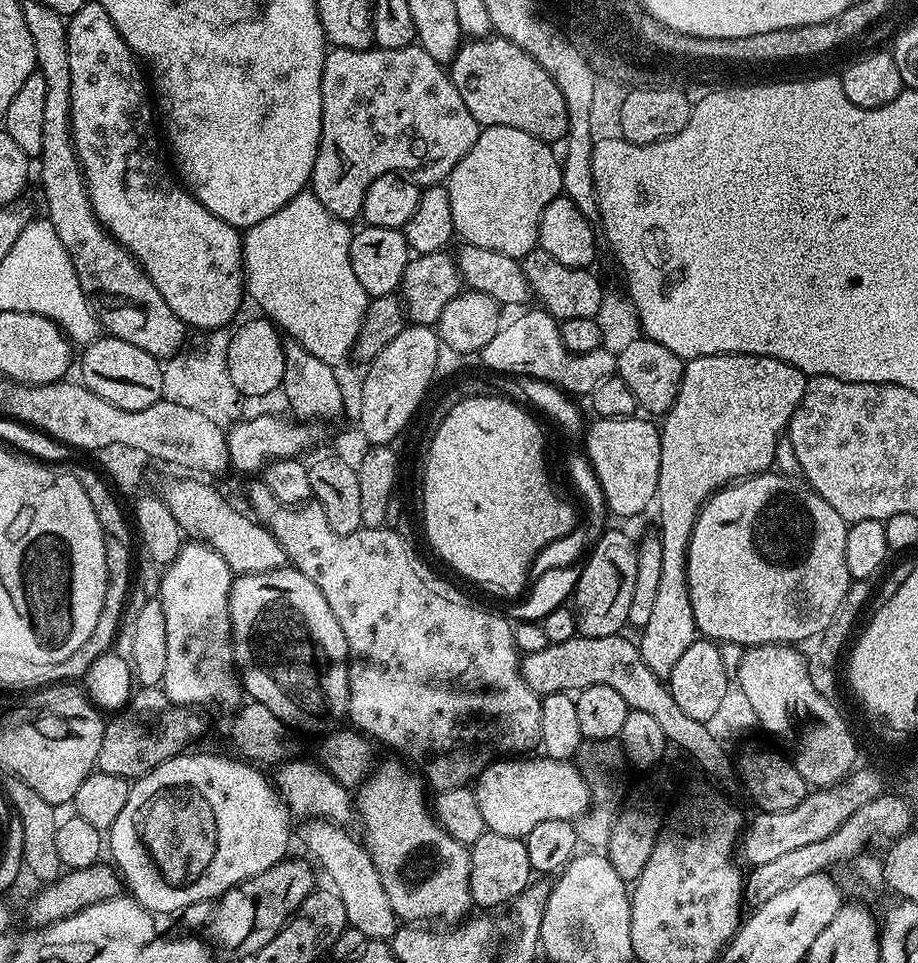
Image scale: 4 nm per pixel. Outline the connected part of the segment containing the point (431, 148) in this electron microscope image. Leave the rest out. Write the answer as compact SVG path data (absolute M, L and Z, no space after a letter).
M409 46L407 48L338 48L333 47L324 57L322 66L322 134L320 135L320 145L318 154L314 158L312 167L312 179L310 181L310 191L326 206L330 214L334 214L340 220L349 222L355 221L364 210L364 199L366 190L374 178L382 178L382 174L387 172L398 172L401 174L410 174L411 179L415 180L421 186L438 184L447 181L448 175L458 166L458 162L474 146L478 134L482 130L480 123L466 110L466 102L462 102L462 94L454 86L451 75L446 71L445 65L439 64L426 50L419 46Z

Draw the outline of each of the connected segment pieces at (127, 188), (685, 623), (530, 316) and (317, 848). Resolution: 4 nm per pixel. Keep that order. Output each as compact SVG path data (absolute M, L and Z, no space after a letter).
M90 2L86 6L82 6L82 10L78 10L70 17L67 21L67 26L68 49L70 50L70 118L72 119L72 141L80 159L80 169L84 172L84 180L88 183L88 197L92 203L94 214L100 220L102 227L107 228L112 237L123 248L128 249L132 253L132 257L144 268L144 273L148 275L150 282L154 282L154 286L158 286L158 294L162 294L162 298L166 298L166 306L170 306L170 310L174 310L174 314L178 314L178 318L185 326L189 329L204 328L203 330L229 327L230 320L235 318L236 311L239 310L240 303L244 300L244 288L246 289L244 245L241 233L226 222L222 222L222 218L210 214L210 210L206 210L206 206L202 206L202 202L195 200L187 188L177 183L173 173L169 169L169 173L164 169L164 164L160 161L160 152L156 149L156 132L158 136L158 128L157 125L156 128L152 125L154 104L150 99L150 88L146 83L145 73L138 63L138 57L130 50L130 46L126 46L122 34L118 34L114 22L110 22L110 14L106 14L106 10L102 10L99 2Z
M703 356L685 363L682 382L678 386L678 398L674 398L674 406L670 406L670 410L664 413L659 425L660 461L654 508L660 511L658 537L662 550L662 576L659 579L658 594L655 595L654 610L644 628L638 632L642 658L656 676L667 678L674 670L678 658L682 658L682 654L686 654L686 650L690 650L698 638L694 610L690 610L686 562L690 534L700 509L721 488L735 484L737 480L757 476L760 472L767 472L775 465L772 463L776 460L776 447L780 440L782 444L782 433L787 429L807 385L804 373L769 356Z
M547 310L524 312L512 321L505 323L486 342L478 354L478 360L485 364L485 369L496 374L507 374L510 377L529 376L552 383L572 398L591 397L598 382L616 375L616 352L601 346L589 352L571 352L560 337L560 324L555 316Z
M320 818L305 819L298 838L307 850L313 852L319 864L324 867L334 891L342 900L346 911L347 925L362 932L368 940L388 940L398 927L398 917L394 915L387 901L386 890L378 877L377 867L368 849L356 837L352 838L345 827Z

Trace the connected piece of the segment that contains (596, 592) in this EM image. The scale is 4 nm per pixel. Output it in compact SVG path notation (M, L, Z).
M601 531L596 537L595 544L591 545L586 559L583 561L584 569L579 569L576 577L576 590L574 593L574 611L576 613L576 630L579 635L590 638L606 638L615 636L621 631L620 627L628 624L627 614L630 609L630 600L633 597L634 580L638 569L636 561L637 541L631 540L624 532Z

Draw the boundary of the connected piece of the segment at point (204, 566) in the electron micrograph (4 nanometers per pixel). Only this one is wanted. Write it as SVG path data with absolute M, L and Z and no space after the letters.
M186 542L180 553L163 569L158 599L166 613L166 674L162 690L173 704L204 706L217 704L220 708L235 709L241 703L242 685L238 679L236 661L232 659L232 623L228 609L228 595L234 574L209 544Z

